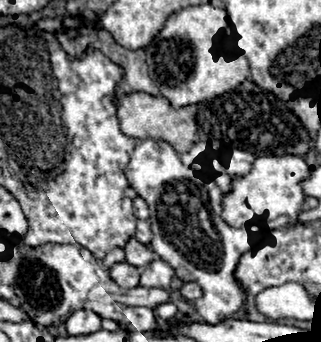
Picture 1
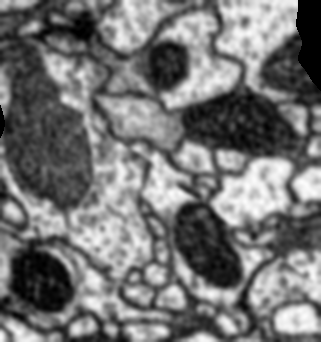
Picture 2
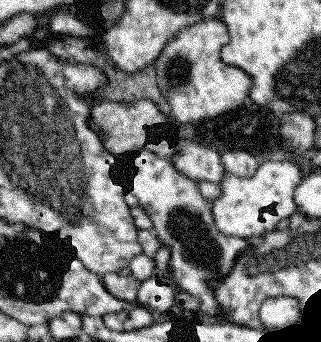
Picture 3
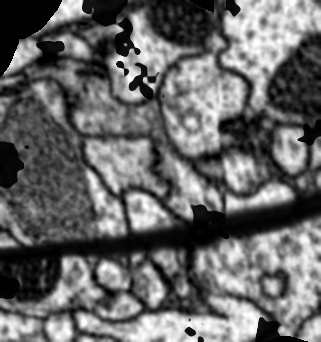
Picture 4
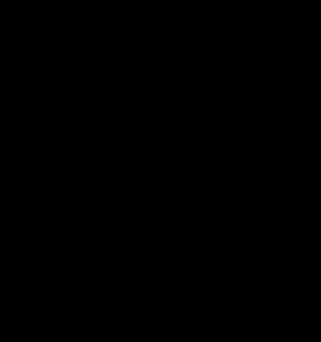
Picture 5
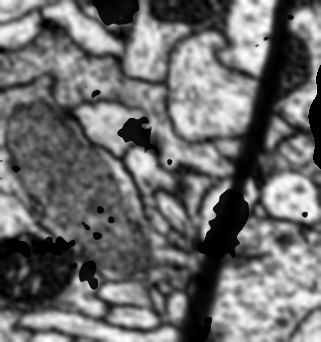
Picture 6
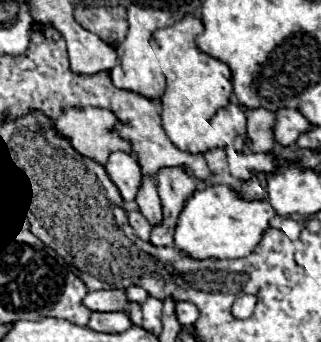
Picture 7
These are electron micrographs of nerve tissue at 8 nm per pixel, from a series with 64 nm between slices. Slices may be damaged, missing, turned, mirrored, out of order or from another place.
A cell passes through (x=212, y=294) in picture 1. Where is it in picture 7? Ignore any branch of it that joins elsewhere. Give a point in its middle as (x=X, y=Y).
(x=122, y=168)

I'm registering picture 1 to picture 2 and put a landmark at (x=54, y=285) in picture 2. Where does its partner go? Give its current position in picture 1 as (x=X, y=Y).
(x=49, y=288)

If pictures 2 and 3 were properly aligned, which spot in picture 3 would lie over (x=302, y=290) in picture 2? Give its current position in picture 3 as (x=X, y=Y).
(x=290, y=282)

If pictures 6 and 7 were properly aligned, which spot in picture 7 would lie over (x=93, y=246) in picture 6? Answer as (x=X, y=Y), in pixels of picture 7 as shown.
(x=83, y=254)

